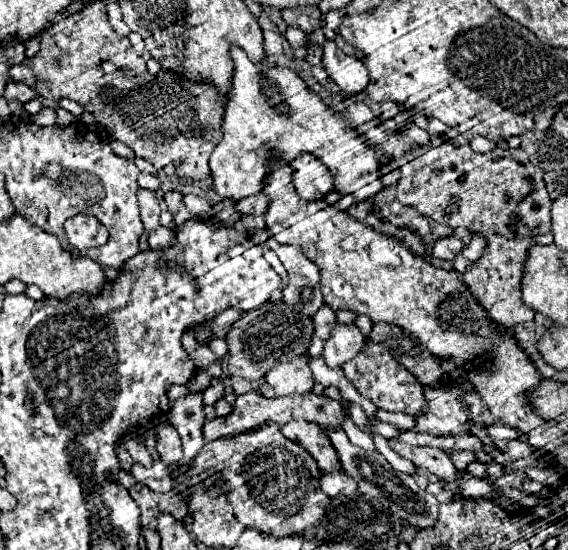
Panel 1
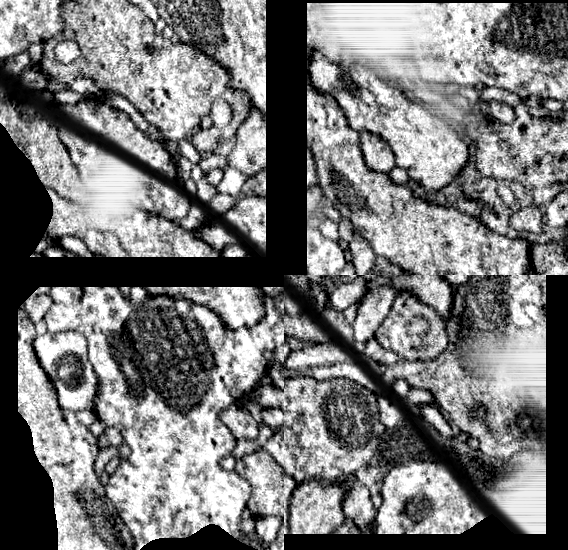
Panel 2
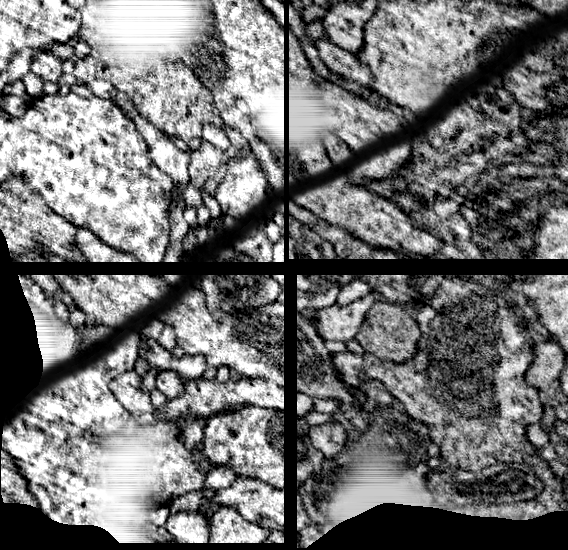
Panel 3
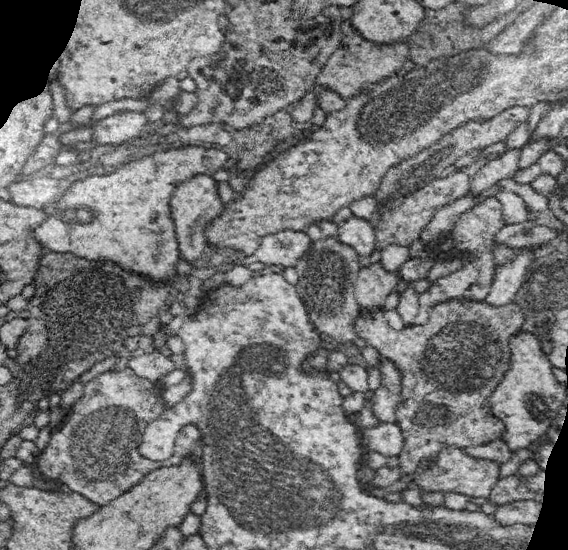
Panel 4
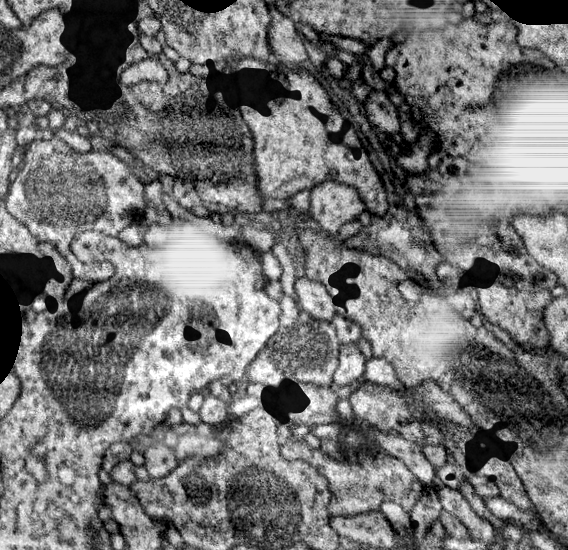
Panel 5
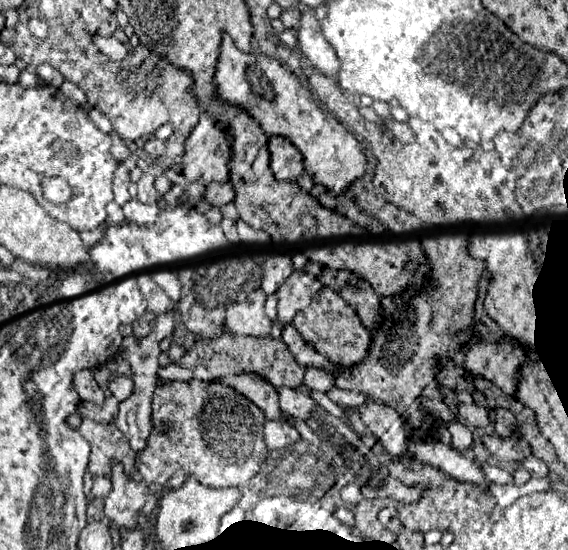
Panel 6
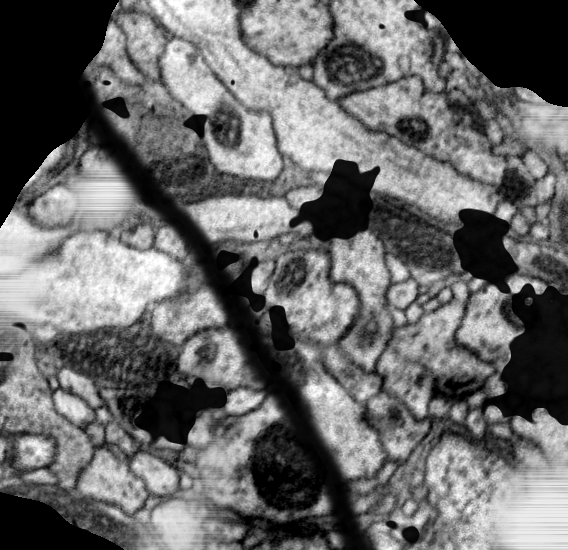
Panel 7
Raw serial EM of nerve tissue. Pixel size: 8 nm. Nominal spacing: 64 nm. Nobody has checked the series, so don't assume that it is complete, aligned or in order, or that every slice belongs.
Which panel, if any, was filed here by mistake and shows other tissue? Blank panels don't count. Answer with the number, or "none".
7

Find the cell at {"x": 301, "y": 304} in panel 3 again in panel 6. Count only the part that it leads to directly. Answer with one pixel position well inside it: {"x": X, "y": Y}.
{"x": 276, "y": 273}

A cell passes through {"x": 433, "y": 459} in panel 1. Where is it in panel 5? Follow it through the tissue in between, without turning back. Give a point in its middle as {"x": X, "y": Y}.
{"x": 367, "y": 477}

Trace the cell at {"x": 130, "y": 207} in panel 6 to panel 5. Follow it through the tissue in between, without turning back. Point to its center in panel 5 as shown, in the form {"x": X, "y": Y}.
{"x": 133, "y": 236}

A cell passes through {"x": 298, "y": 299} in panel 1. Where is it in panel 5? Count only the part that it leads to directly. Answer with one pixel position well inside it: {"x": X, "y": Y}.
{"x": 314, "y": 299}

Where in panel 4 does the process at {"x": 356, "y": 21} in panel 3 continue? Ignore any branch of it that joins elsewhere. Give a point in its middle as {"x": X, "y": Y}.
{"x": 119, "y": 128}

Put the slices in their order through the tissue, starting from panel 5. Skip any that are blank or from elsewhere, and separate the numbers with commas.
5, 4, 1, 6, 2, 3

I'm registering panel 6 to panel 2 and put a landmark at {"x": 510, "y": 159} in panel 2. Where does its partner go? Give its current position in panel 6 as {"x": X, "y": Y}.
{"x": 412, "y": 185}

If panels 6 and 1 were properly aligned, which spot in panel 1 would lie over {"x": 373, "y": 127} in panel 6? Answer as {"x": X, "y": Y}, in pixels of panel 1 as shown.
{"x": 396, "y": 139}

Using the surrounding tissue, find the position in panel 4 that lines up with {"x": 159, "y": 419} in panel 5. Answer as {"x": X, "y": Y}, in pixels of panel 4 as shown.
{"x": 348, "y": 430}

